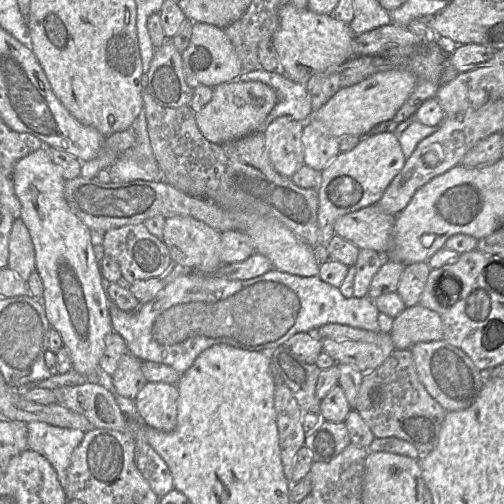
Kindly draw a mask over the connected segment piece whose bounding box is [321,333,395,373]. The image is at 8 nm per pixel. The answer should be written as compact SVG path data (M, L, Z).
M390 334L381 336L380 344L354 340L324 338L322 350L335 364L348 364L361 373L367 373L380 366L395 349Z

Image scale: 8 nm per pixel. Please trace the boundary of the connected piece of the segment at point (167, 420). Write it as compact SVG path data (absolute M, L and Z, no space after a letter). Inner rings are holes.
M147 381L134 399L138 419L161 431L174 430L178 395L176 384Z

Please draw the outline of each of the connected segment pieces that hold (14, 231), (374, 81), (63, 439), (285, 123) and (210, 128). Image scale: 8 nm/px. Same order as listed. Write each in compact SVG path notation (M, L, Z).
M15 219L12 225L9 237L8 268L26 282L36 271L34 245L22 219Z
M391 69L377 72L363 81L340 88L319 110L312 112L308 121L313 121L328 135L341 138L347 135L362 135L377 124L393 119L417 84L416 75L407 69Z
M38 421L27 423L29 449L50 462L65 494L71 455L83 440L84 435L85 432L79 429L61 428Z
M291 116L276 118L265 130L267 152L274 169L291 178L303 163L301 134L305 122Z
M234 80L213 89L210 102L196 113L202 135L212 143L223 144L257 132L277 102L275 90L261 82Z

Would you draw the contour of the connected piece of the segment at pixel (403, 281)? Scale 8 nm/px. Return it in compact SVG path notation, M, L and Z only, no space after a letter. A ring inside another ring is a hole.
M427 261L405 265L396 292L406 307L411 307L419 303L431 269Z

